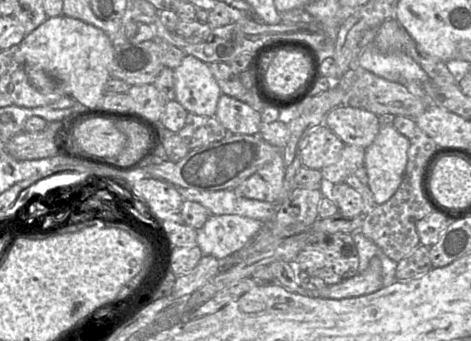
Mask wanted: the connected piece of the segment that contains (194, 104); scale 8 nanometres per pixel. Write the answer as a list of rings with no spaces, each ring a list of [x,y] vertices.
[[[186,55],[174,70],[175,100],[188,113],[199,116],[214,116],[221,89],[209,64],[194,56]]]

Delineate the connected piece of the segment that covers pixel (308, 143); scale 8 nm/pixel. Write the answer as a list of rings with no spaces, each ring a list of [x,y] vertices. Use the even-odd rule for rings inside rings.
[[[326,125],[313,127],[298,142],[300,165],[321,170],[335,163],[345,146],[345,143]]]

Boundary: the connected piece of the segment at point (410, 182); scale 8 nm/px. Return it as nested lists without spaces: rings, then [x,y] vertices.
[[[392,116],[387,122],[391,122],[410,141],[411,159],[407,165],[404,179],[395,194],[387,202],[375,205],[364,215],[359,232],[370,239],[382,254],[399,262],[421,245],[417,223],[432,213],[441,213],[431,197],[428,180],[434,159],[448,146],[437,146],[433,139],[423,132],[410,117]]]

